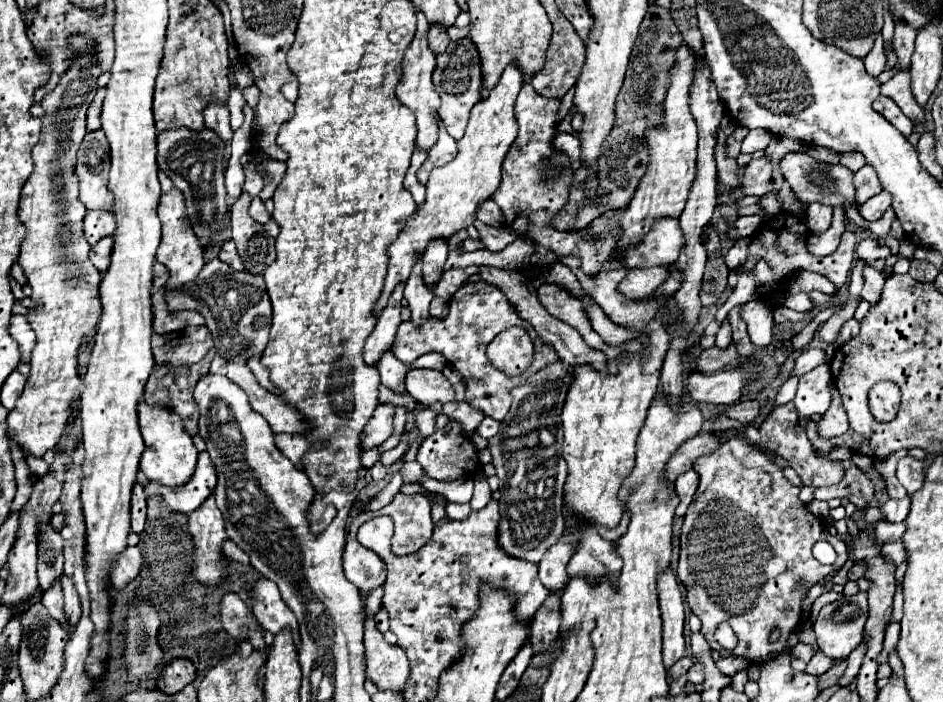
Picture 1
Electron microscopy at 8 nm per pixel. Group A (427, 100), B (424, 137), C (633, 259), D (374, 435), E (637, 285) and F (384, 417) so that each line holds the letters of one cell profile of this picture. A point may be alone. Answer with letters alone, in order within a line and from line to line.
A B
C
D F
E

